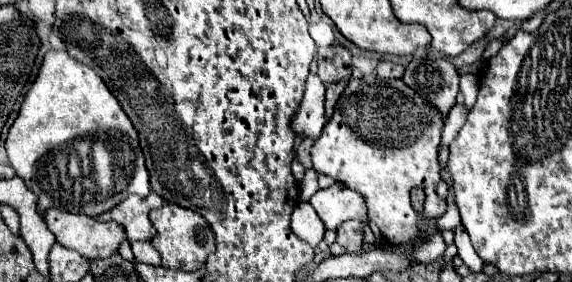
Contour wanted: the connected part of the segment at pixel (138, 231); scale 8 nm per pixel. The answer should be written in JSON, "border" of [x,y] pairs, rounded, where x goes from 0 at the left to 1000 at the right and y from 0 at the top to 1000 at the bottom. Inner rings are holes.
{"border":[[[264,684],[260,699],[240,699],[229,691],[219,706],[219,720],[198,734],[187,755],[177,755],[170,777],[173,784],[201,784],[215,805],[219,840],[233,855],[260,855],[267,840],[267,798],[260,784],[260,748],[267,734],[285,734],[285,706],[274,684]]]}

